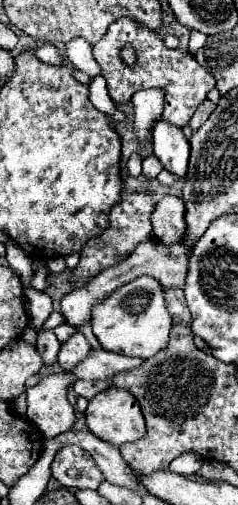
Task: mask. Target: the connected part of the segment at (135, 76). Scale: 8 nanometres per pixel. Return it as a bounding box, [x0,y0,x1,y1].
[94,17,216,127]

